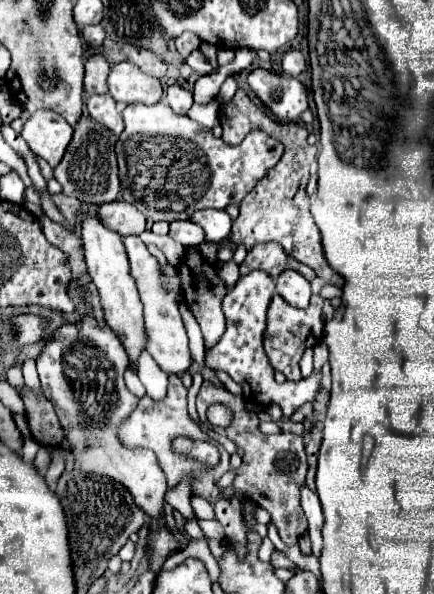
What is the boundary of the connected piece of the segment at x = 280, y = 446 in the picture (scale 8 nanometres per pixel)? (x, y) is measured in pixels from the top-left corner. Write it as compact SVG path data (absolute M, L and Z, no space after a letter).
M210 380L202 382L202 388L200 388L196 400L200 422L207 426L209 422L206 417L206 408L210 406L210 402L224 402L232 408L232 412L234 412L232 424L228 428L220 428L218 432L228 436L238 448L244 450L242 464L236 470L236 478L232 482L234 494L248 498L256 506L268 510L268 514L272 516L272 524L278 528L280 538L286 544L296 544L298 538L306 530L306 516L304 516L304 512L300 508L300 500L298 500L300 486L304 484L306 470L308 470L306 452L304 452L304 438L290 434L290 432L282 432L276 436L262 434L258 430L258 414L246 408L246 400L242 396L234 396L226 388L212 384Z

